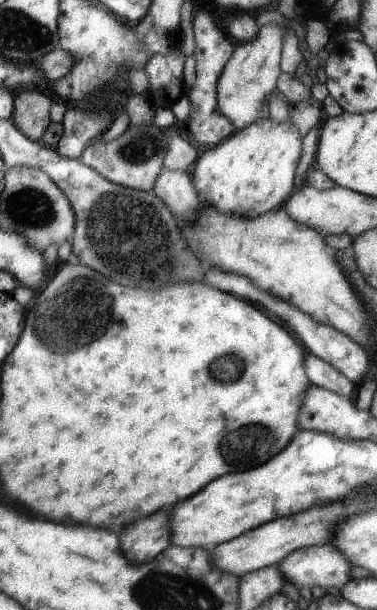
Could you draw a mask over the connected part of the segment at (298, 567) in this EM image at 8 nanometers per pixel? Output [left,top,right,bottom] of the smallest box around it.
[279,543,352,590]

